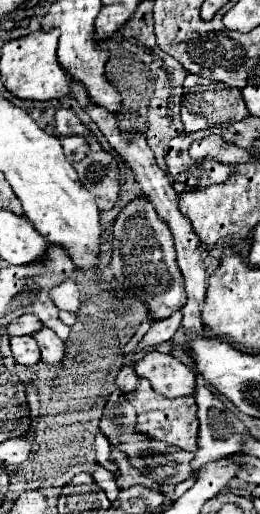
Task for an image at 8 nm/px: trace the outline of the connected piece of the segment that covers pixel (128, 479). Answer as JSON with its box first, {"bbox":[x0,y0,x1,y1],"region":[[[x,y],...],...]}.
{"bbox":[112,447,158,489],"region":[[[112,447],[112,457],[118,463],[120,473],[122,473],[120,477],[116,477],[116,483],[118,483],[120,489],[130,487],[130,485],[146,485],[146,487],[158,489],[158,485],[156,483],[150,483],[150,479],[142,477],[140,471],[134,471],[134,467],[130,467],[130,461],[126,457],[122,457],[122,453],[118,453],[118,449],[114,449],[114,447]]]}

